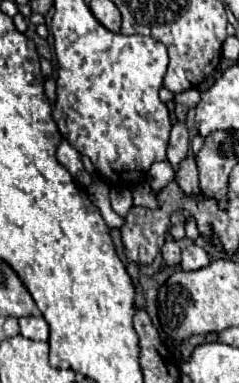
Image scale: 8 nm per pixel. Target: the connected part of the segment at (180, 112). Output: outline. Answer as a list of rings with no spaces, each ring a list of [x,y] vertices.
[[[187,89],[187,91],[181,91],[181,93],[175,93],[173,95],[173,103],[175,103],[175,115],[181,123],[185,123],[187,119],[187,111],[189,107],[195,107],[199,103],[201,95],[197,89]]]

